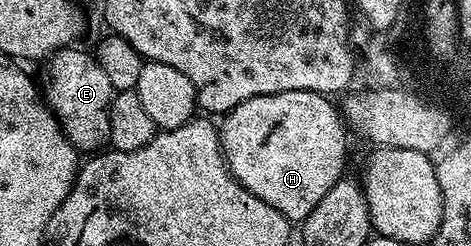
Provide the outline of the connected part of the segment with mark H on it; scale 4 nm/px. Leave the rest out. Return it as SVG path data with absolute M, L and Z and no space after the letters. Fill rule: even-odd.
M292 90L243 100L219 122L221 150L230 172L259 200L290 220L308 216L346 173L347 123L319 92Z

